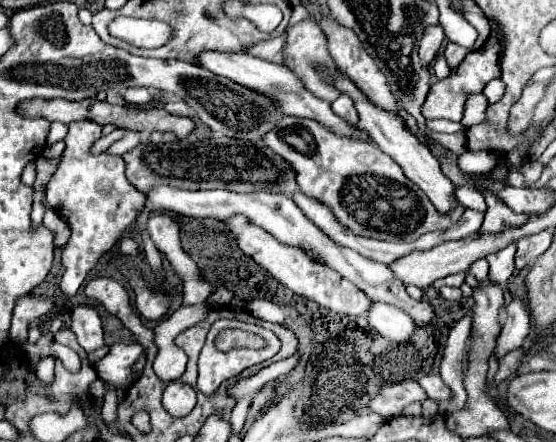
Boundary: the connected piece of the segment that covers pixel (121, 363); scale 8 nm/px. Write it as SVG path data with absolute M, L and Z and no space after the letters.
M115 343L108 354L95 364L98 378L104 382L112 382L116 388L130 382L132 364L142 354L142 346L138 343Z

